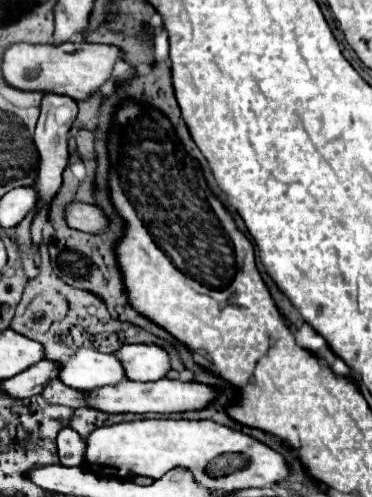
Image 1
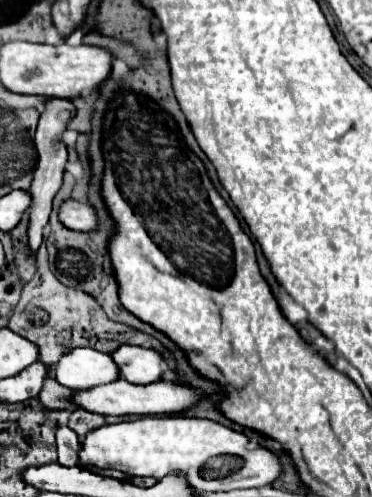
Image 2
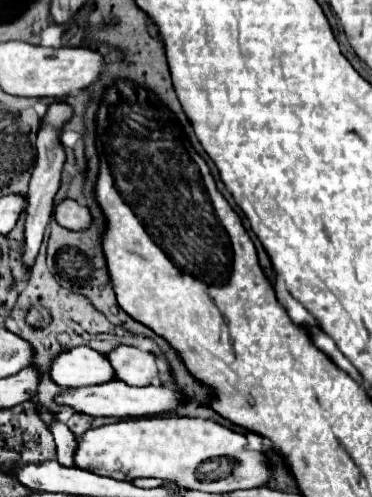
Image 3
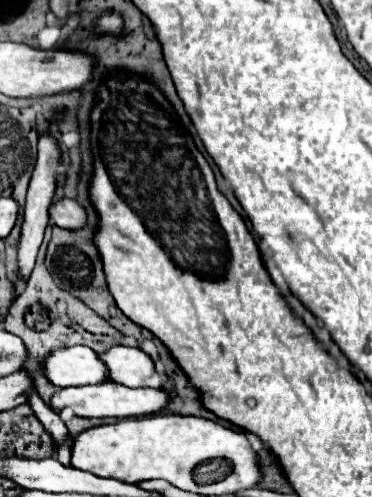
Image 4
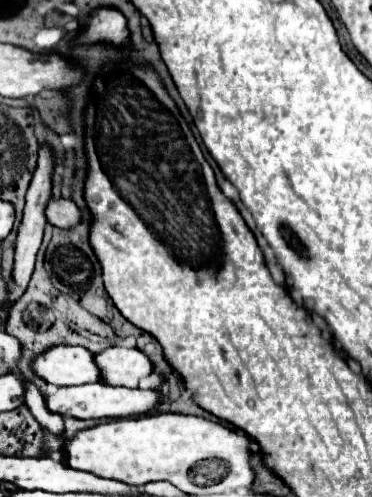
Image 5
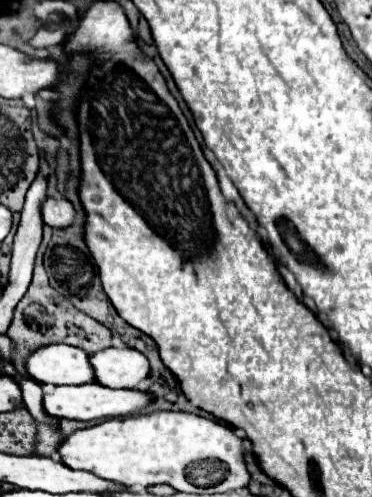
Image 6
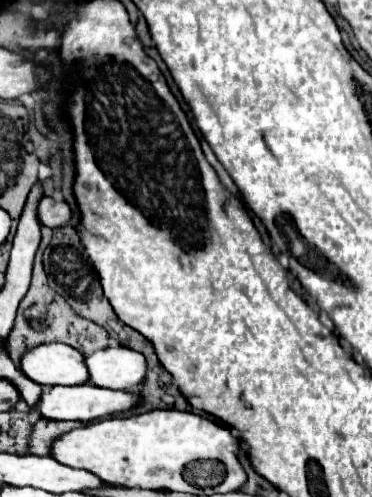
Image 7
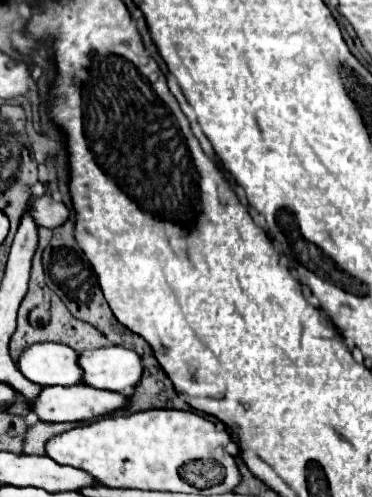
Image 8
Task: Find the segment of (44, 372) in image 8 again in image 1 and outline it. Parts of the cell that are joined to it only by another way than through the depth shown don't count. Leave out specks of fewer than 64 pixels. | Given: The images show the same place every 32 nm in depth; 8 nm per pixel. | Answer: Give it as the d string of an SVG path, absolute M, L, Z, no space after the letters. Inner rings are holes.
M80 348L60 364L58 378L76 390L96 390L102 386L116 386L126 380L126 370L116 354Z

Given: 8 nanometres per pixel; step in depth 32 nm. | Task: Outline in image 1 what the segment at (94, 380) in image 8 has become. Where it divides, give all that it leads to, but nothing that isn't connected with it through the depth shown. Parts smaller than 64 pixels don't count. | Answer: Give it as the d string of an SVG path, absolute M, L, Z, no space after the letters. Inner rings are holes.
M132 344L118 352L128 380L152 382L170 372L170 354L158 344Z

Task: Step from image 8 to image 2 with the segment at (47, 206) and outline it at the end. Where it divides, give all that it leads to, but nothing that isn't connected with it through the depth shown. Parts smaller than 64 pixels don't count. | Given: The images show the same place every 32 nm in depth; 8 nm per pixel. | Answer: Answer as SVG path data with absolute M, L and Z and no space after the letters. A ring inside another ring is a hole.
M66 200L60 208L60 220L66 224L70 230L80 230L80 232L92 232L100 226L100 218L94 206L82 204L76 200Z

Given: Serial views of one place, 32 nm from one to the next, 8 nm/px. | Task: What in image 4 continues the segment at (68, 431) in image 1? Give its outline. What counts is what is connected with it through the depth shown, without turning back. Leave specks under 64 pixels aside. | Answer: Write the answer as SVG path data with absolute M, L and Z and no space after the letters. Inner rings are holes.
M32 392L32 396L28 396L28 404L32 406L36 418L44 424L44 428L52 434L56 446L58 446L58 462L64 466L70 466L70 458L72 458L72 436L66 428L66 424L60 420L60 416L56 412L50 410L50 406L46 406L38 392Z

